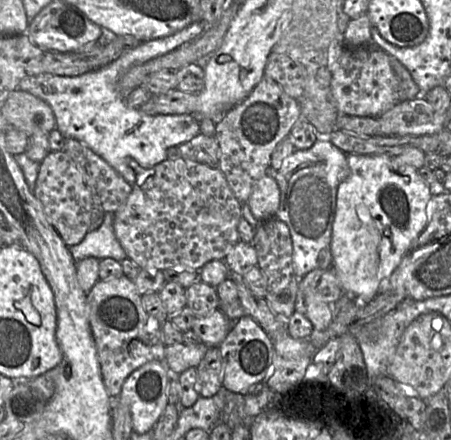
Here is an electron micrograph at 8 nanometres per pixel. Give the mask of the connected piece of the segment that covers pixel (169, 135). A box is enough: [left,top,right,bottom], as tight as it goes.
[17,21,206,186]

